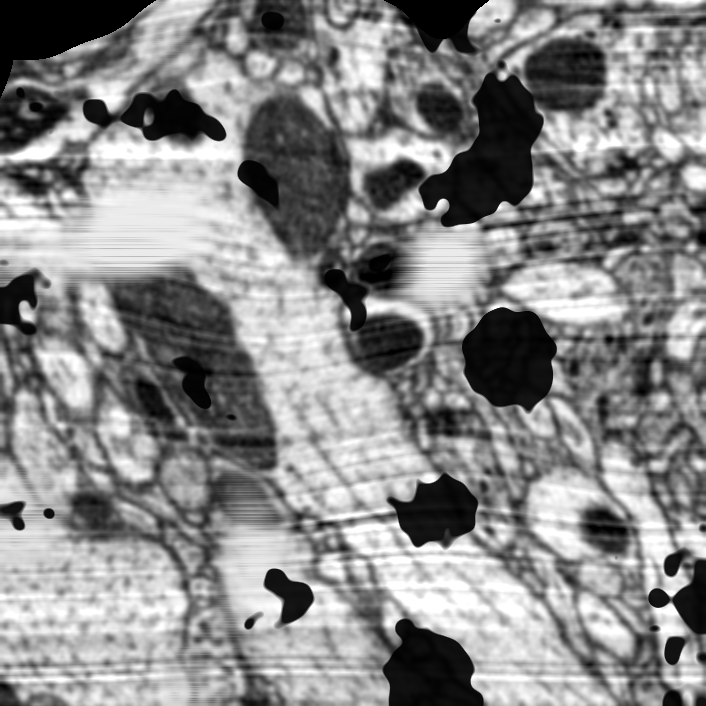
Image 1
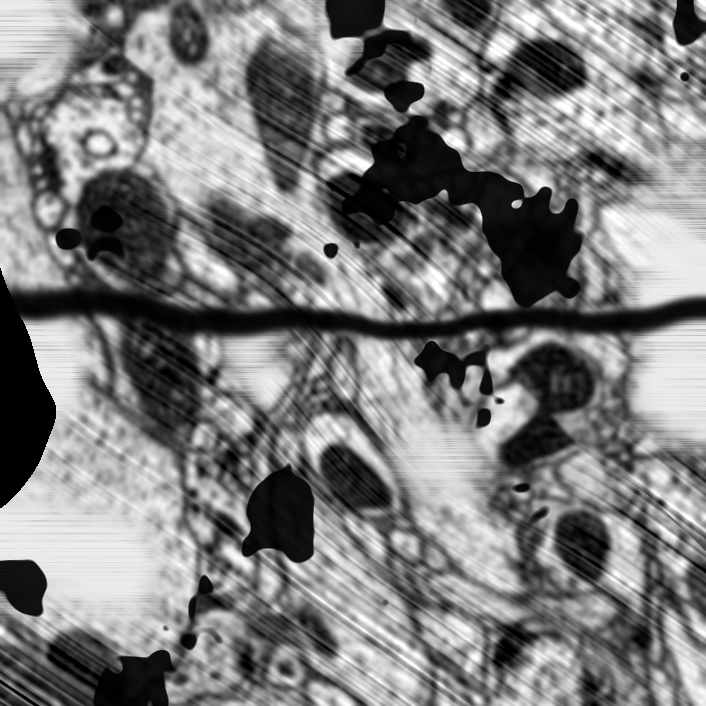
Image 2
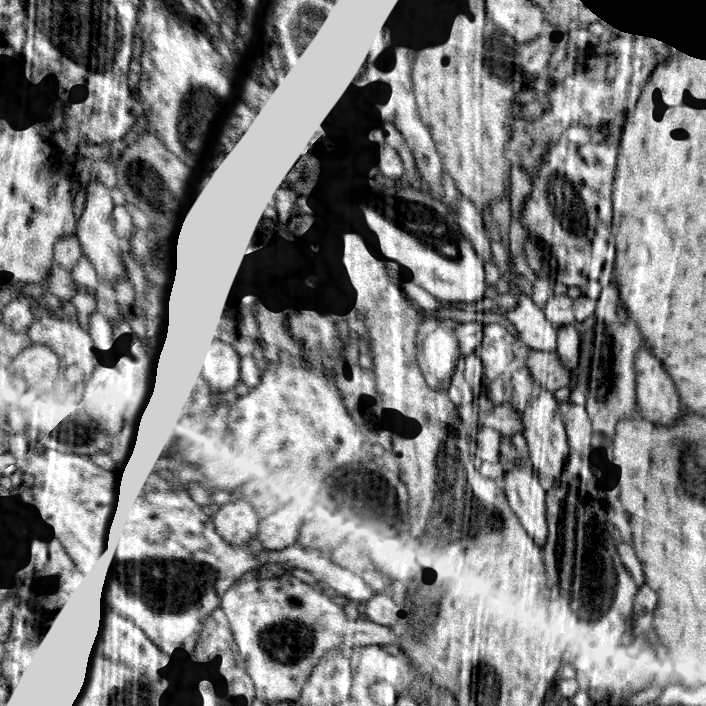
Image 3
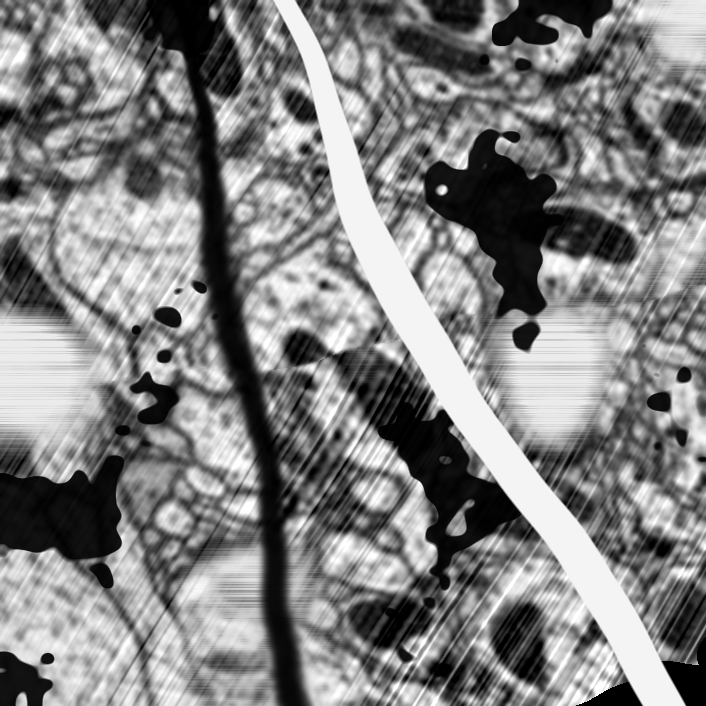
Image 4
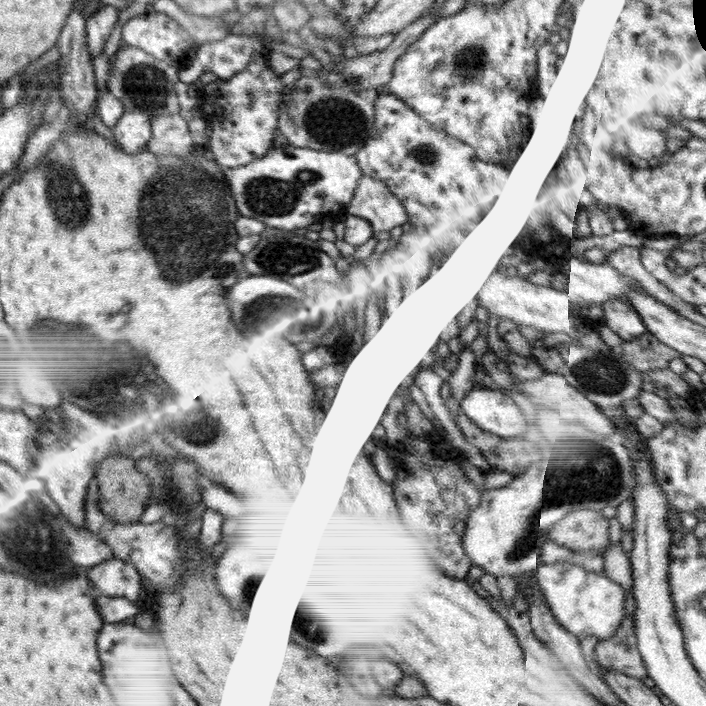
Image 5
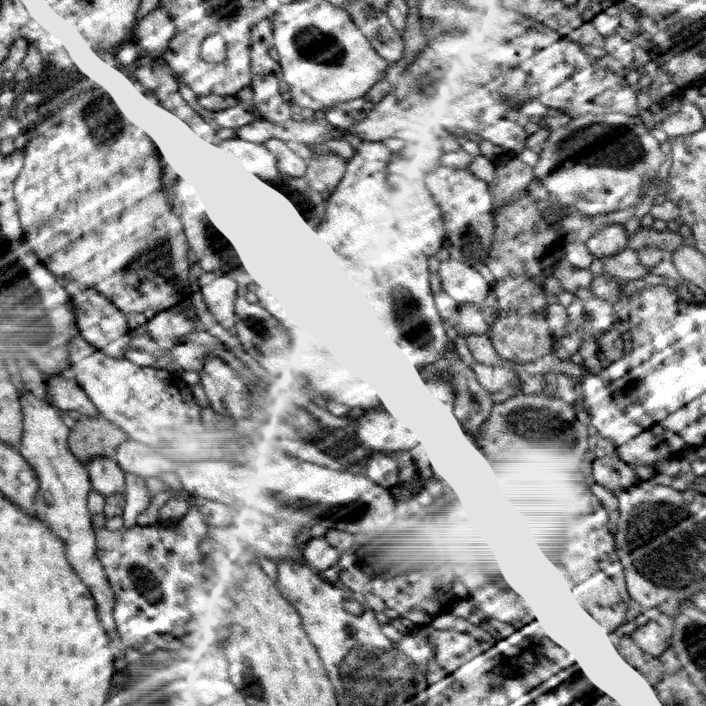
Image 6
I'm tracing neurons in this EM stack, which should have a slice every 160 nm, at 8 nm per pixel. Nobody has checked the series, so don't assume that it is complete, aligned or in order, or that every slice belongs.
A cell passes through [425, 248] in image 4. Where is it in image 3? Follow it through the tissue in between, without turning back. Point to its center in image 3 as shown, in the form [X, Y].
[237, 523]

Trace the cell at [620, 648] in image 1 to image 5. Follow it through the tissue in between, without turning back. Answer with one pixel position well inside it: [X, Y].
[589, 606]

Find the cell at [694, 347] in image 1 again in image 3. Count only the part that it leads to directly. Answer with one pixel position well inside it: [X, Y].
[39, 364]

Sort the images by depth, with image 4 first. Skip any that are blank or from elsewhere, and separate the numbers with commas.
4, 6, 3, 2, 5, 1

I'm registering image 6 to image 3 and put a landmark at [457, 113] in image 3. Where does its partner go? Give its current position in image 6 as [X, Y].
[261, 610]

